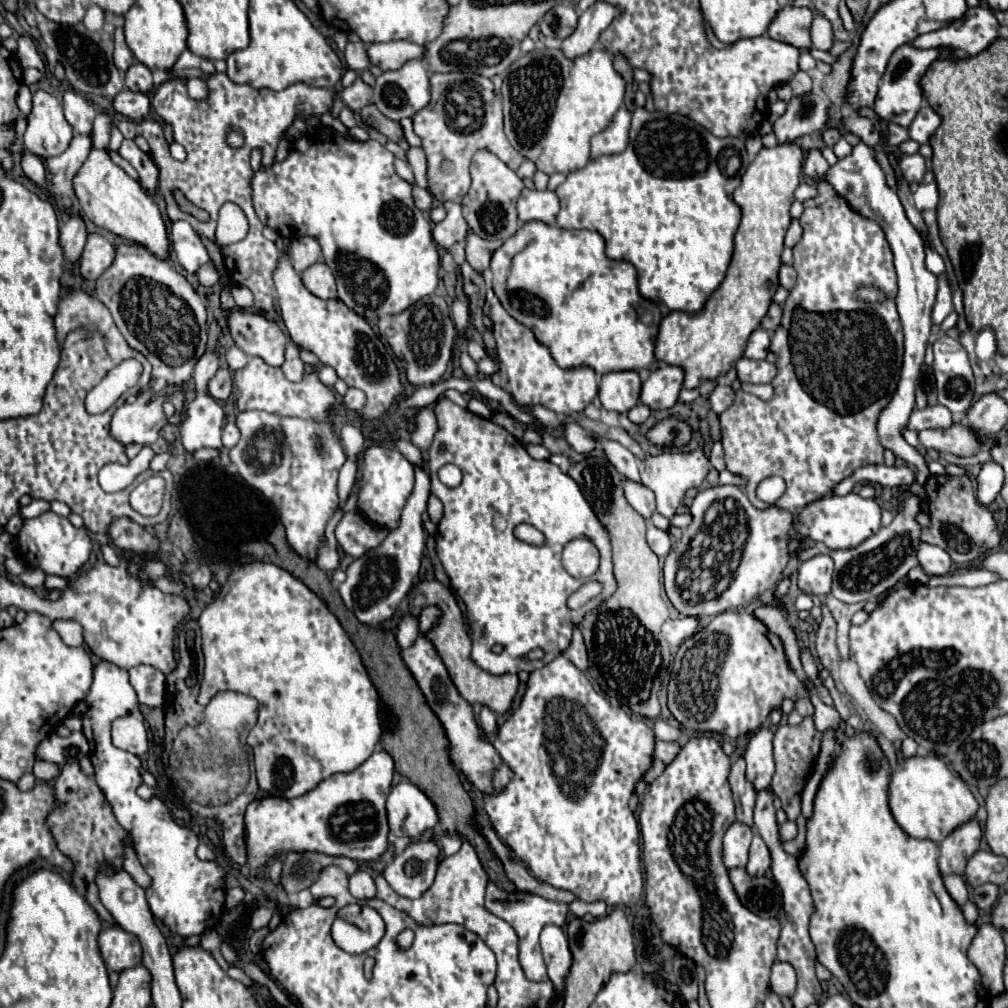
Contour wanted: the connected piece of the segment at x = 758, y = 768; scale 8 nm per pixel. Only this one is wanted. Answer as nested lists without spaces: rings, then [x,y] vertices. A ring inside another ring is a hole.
[[[762,726],[754,732],[748,742],[748,750],[744,754],[748,770],[746,776],[754,784],[756,790],[764,790],[770,786],[774,774],[774,752],[772,752],[772,736],[774,730],[770,726]]]

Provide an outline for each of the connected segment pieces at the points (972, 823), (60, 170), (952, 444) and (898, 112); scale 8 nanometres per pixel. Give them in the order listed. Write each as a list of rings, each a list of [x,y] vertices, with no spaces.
[[[972,818],[962,826],[958,826],[956,830],[952,830],[940,842],[940,872],[962,874],[968,858],[978,850],[980,838],[982,838],[982,830],[978,818]]]
[[[76,134],[66,152],[46,160],[46,166],[50,172],[50,192],[60,212],[66,212],[72,208],[72,200],[74,200],[72,184],[74,184],[76,172],[80,170],[80,164],[84,164],[90,150],[92,150],[92,140]]]
[[[952,424],[948,430],[920,430],[918,440],[926,448],[950,452],[956,456],[970,456],[980,450],[978,438],[964,424]]]
[[[904,44],[900,46],[890,62],[888,62],[888,68],[882,76],[882,84],[880,84],[880,90],[878,90],[878,98],[876,98],[876,104],[874,104],[874,112],[880,120],[884,122],[896,122],[900,124],[902,128],[908,128],[908,124],[912,124],[918,108],[920,108],[920,102],[922,102],[922,88],[920,88],[920,80],[926,72],[926,68],[940,56],[948,56],[952,52],[948,50],[918,50],[914,48],[912,44]]]

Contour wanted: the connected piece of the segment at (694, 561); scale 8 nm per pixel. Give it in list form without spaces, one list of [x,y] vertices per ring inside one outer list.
[[[730,484],[700,490],[692,500],[690,514],[692,522],[682,530],[680,542],[664,560],[666,594],[680,614],[716,616],[730,608],[750,604],[756,596],[780,582],[790,558],[786,542],[794,516],[788,510],[776,506],[756,510],[744,492]]]

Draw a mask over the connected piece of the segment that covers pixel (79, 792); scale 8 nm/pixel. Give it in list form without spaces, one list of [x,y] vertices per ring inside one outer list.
[[[88,758],[64,764],[60,776],[54,782],[56,798],[60,806],[48,816],[48,826],[58,842],[58,848],[72,858],[76,864],[76,876],[92,882],[96,876],[96,866],[100,862],[110,862],[114,866],[122,864],[122,842],[128,838],[126,832],[116,822],[102,790],[96,786],[94,770]]]

